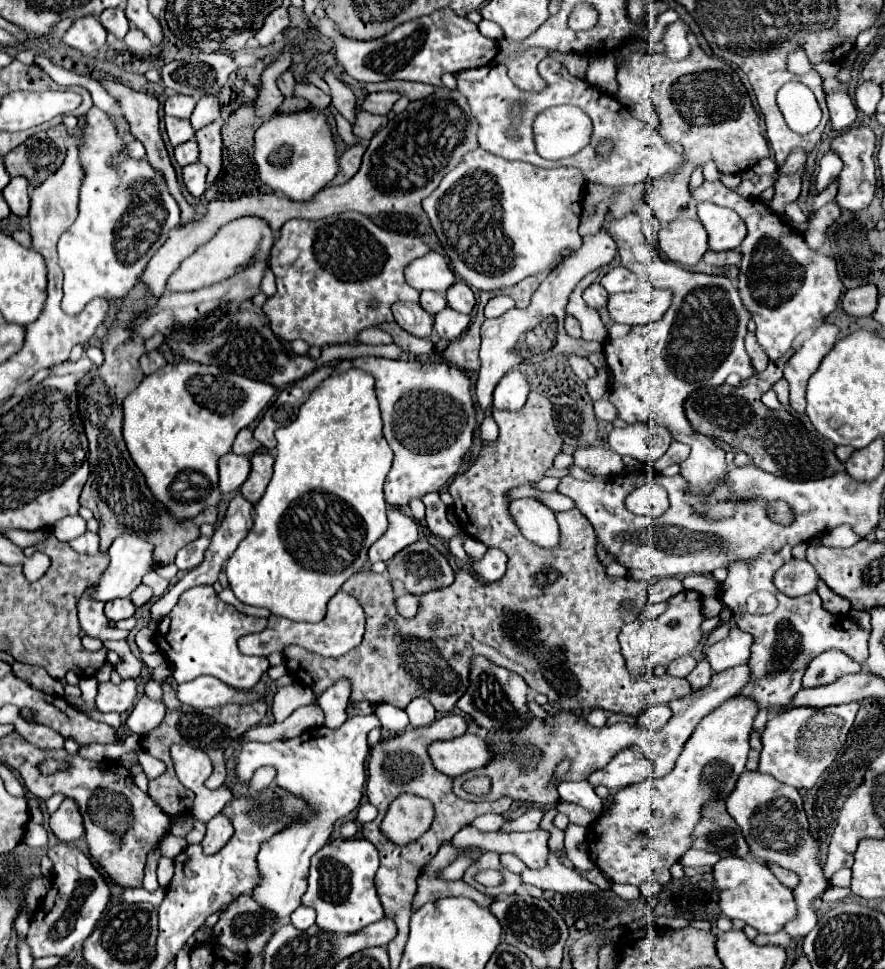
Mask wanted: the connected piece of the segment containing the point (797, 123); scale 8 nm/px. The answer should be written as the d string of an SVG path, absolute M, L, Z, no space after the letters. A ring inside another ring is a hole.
M787 82L777 92L779 110L787 126L797 134L809 134L821 120L821 108L813 92L801 82Z

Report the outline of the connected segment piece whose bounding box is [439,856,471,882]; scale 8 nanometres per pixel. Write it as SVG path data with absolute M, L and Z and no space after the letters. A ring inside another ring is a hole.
M461 856L461 860L457 860L457 862L449 864L447 868L443 868L443 870L439 872L439 878L445 880L445 882L449 882L449 880L451 880L451 882L453 882L453 880L459 880L469 864L471 864L471 860L469 860L467 856Z

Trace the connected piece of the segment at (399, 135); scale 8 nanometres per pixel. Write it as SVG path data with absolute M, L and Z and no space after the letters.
M437 88L429 98L415 100L407 106L405 112L395 114L389 124L371 138L363 154L363 164L349 182L341 186L325 186L311 200L305 202L295 202L279 194L257 194L237 200L211 200L207 204L207 214L201 220L179 226L169 234L167 244L161 246L155 252L153 260L147 264L141 282L151 288L153 298L161 296L165 292L167 278L179 268L185 258L189 258L199 246L211 240L223 224L247 214L265 218L271 224L273 232L279 232L279 228L293 218L321 220L347 210L355 210L365 216L393 212L419 214L421 200L439 186L443 176L451 172L457 162L461 162L461 156L465 152L479 146L475 140L475 132L477 124L473 124L473 116L469 112L469 106L465 104L465 98L457 90Z

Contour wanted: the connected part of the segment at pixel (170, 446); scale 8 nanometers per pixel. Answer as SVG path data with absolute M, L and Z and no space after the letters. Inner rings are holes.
M181 360L145 376L125 398L123 438L127 450L143 472L151 492L165 504L165 508L171 508L169 512L173 512L173 516L179 520L193 518L201 510L219 504L217 460L231 452L237 432L253 424L273 396L273 384L225 372L217 366ZM201 400L211 400L211 408ZM189 488L197 490L197 498L183 498L183 492Z

